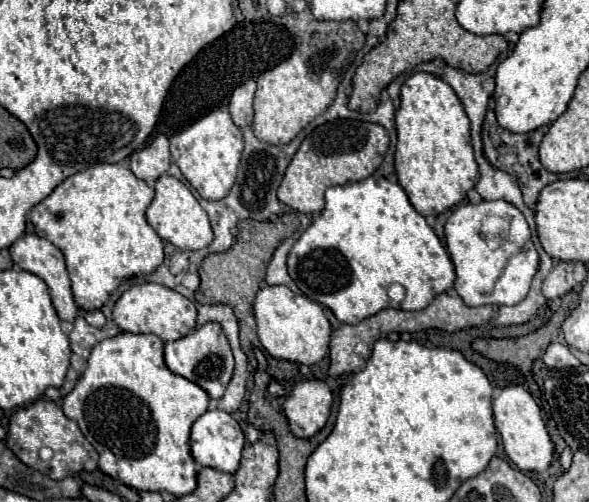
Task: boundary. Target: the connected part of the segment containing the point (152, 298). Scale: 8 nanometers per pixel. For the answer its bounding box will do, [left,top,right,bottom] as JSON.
[112,283,196,341]

